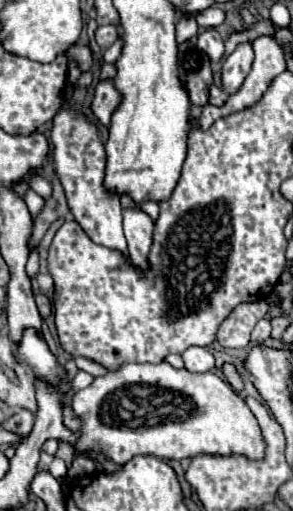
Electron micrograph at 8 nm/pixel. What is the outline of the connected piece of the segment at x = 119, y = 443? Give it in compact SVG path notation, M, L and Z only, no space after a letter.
M160 362L160 364L124 364L120 370L116 372L108 372L104 376L98 376L94 378L94 382L82 390L78 390L72 398L72 410L74 414L82 420L82 428L80 428L80 438L76 440L74 444L74 460L72 460L72 466L68 468L68 478L82 478L86 474L92 474L96 470L96 460L90 458L88 454L90 452L98 452L98 448L102 450L102 454L106 458L110 458L114 464L126 464L132 456L146 456L146 454L152 454L152 456L158 456L158 458L166 458L166 460L184 460L184 458L192 458L196 454L244 454L248 458L254 458L254 460L260 460L264 456L264 450L266 450L266 444L264 444L264 438L262 438L262 432L258 428L258 422L254 418L254 414L248 410L248 406L244 404L244 400L230 388L230 384L226 384L220 376L216 376L214 372L204 372L204 374L194 374L194 372L188 372L186 368L182 370L174 370L168 362Z

